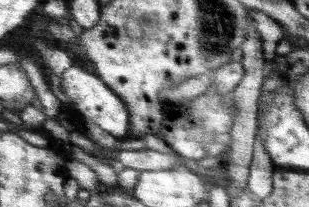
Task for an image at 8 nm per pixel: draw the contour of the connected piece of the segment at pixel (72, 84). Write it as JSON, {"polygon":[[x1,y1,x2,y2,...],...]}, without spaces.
{"polygon":[[71,67,65,69,62,73,62,82,60,89,74,105,70,107,70,113,76,113,80,123,92,121,98,125,99,128,104,129,110,135,118,138,118,135,126,135,128,133,128,111,126,105,122,103,120,96,114,93,113,89,106,87,106,82,96,75,88,75,88,71,80,69,80,67]]}

